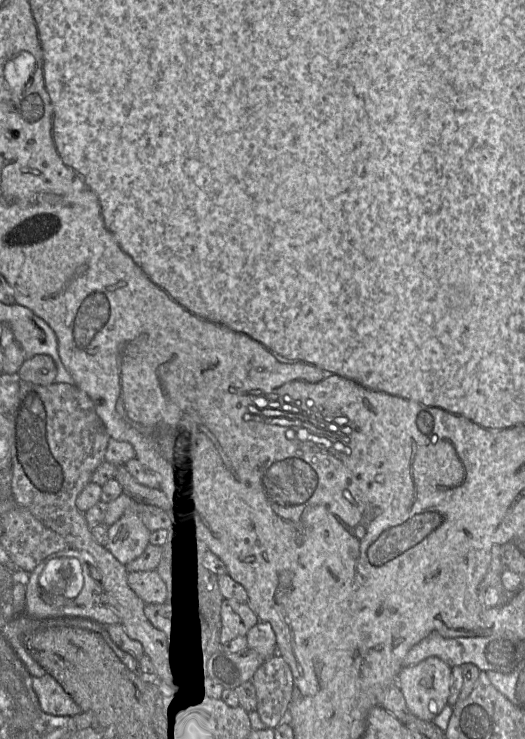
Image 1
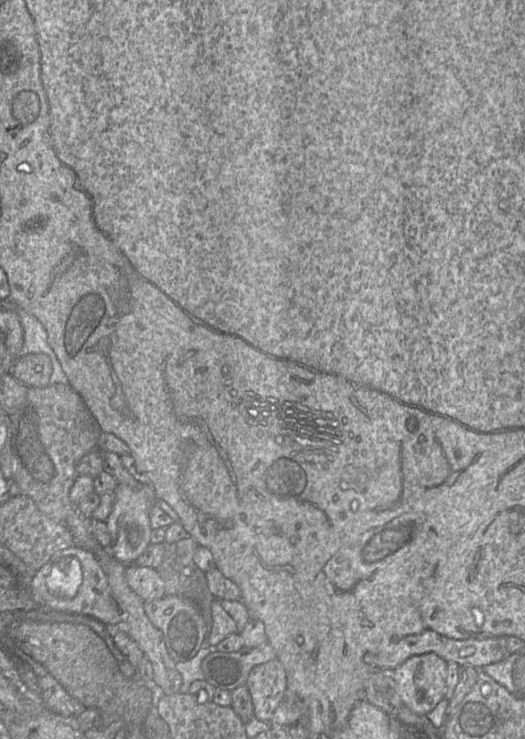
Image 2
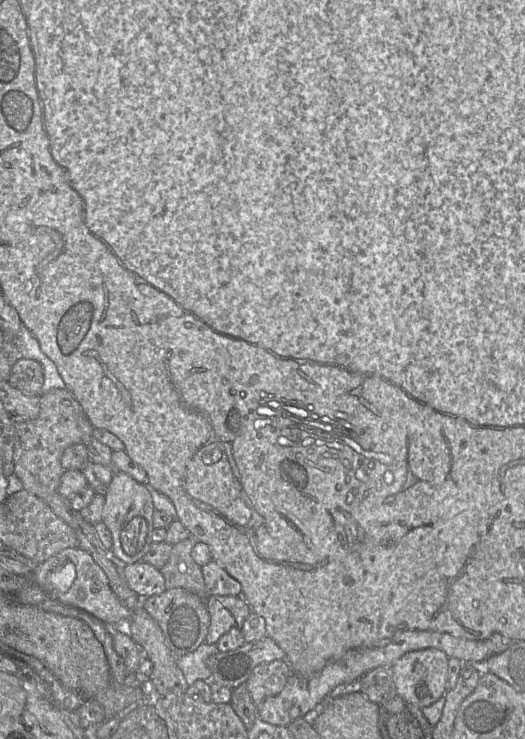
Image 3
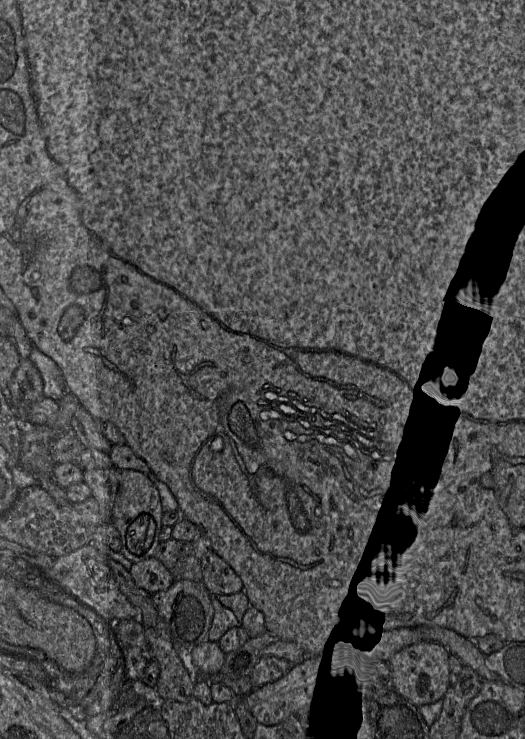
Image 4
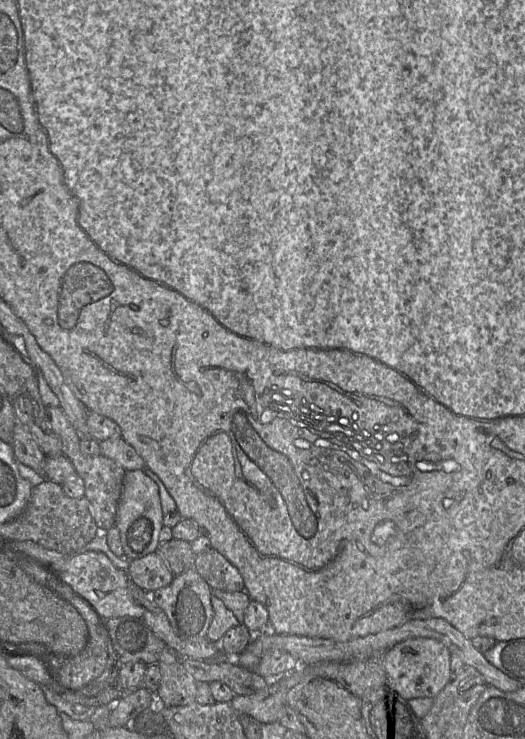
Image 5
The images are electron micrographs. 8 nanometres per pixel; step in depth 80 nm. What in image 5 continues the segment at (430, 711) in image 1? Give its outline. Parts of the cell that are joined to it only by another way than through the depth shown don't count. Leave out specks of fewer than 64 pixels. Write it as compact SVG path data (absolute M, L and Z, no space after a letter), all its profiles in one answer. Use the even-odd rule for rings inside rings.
M417 637L401 641L378 656L385 676L386 686L407 698L434 698L451 680L451 652L439 640Z

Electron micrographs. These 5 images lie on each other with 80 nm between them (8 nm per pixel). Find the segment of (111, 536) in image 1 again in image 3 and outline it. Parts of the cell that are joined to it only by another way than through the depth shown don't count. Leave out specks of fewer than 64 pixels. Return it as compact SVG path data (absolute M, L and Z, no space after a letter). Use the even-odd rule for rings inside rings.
M114 470L111 483L105 490L102 521L112 535L112 554L125 564L142 561L152 544L153 505L151 489L137 482L129 474Z

